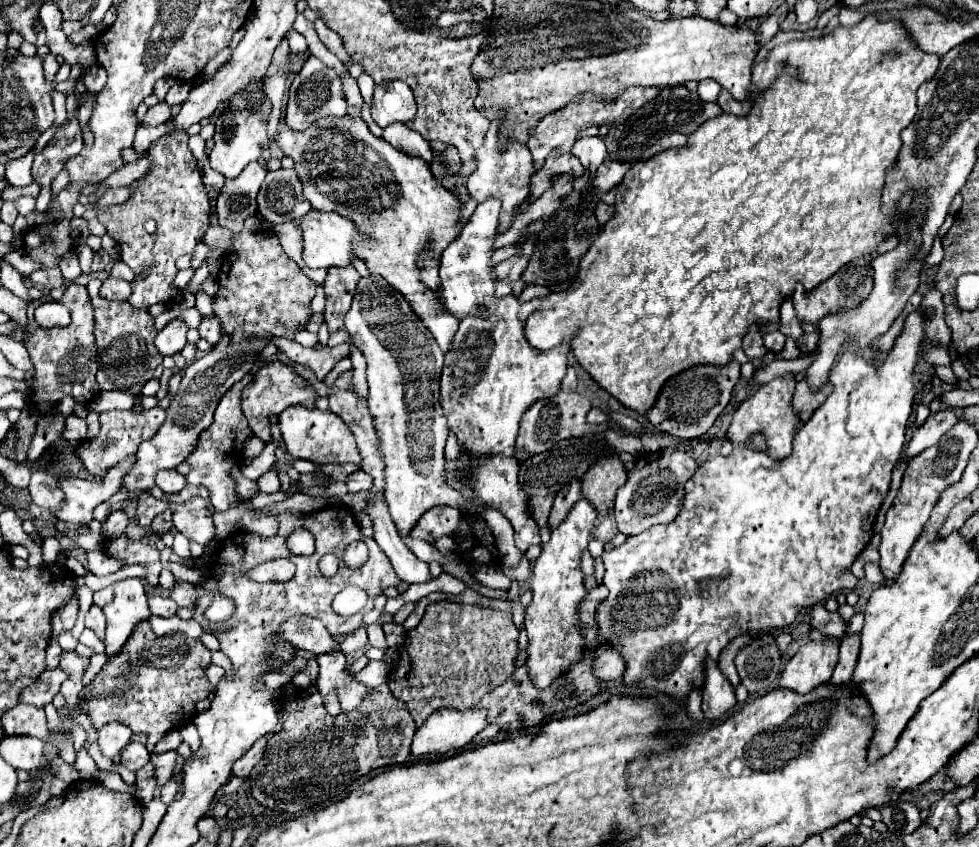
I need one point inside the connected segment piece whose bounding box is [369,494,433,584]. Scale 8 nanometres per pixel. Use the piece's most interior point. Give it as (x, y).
(408, 567)

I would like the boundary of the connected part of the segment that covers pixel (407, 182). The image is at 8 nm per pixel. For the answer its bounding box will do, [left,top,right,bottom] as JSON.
[275,116,465,352]

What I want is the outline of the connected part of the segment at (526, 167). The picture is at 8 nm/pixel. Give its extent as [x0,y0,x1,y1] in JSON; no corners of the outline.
[467,120,533,232]

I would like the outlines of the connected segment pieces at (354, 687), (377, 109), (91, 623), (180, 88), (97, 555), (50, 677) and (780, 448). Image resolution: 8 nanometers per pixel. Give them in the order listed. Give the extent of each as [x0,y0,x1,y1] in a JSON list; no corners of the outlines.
[[317,652,369,712],[371,80,415,128],[85,604,105,640],[165,82,189,106],[87,552,127,576],[19,668,65,708],[727,374,799,458]]

